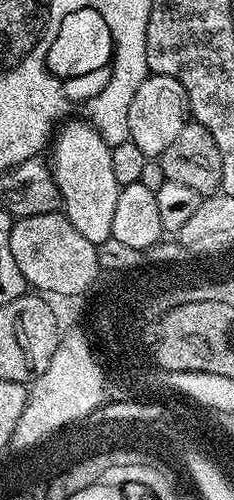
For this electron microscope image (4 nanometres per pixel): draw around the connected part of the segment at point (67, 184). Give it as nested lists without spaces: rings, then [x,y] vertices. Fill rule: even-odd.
[[[83,119],[71,120],[67,121],[69,124],[64,129],[61,127],[55,133],[50,148],[50,163],[60,190],[62,213],[83,238],[94,245],[104,246],[112,240],[114,209],[122,185],[118,178],[114,178],[114,165],[108,161],[112,150],[99,130]]]

